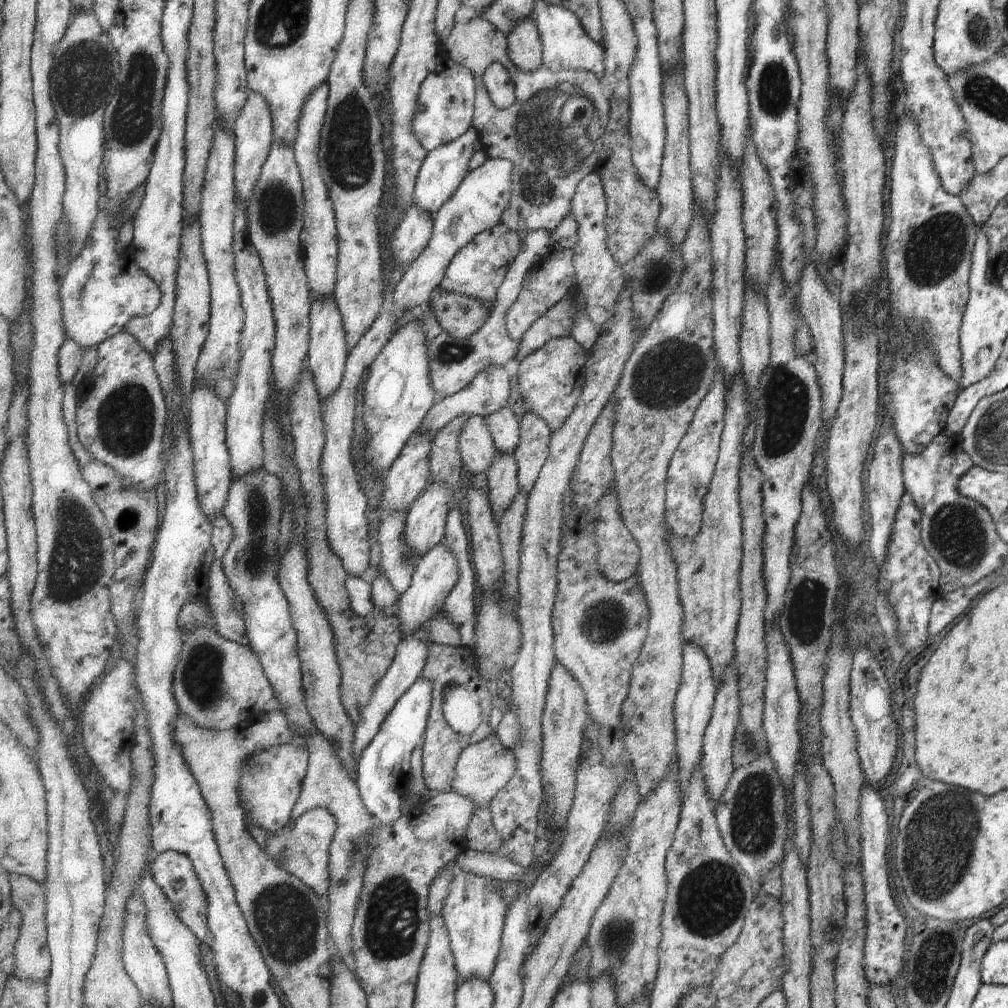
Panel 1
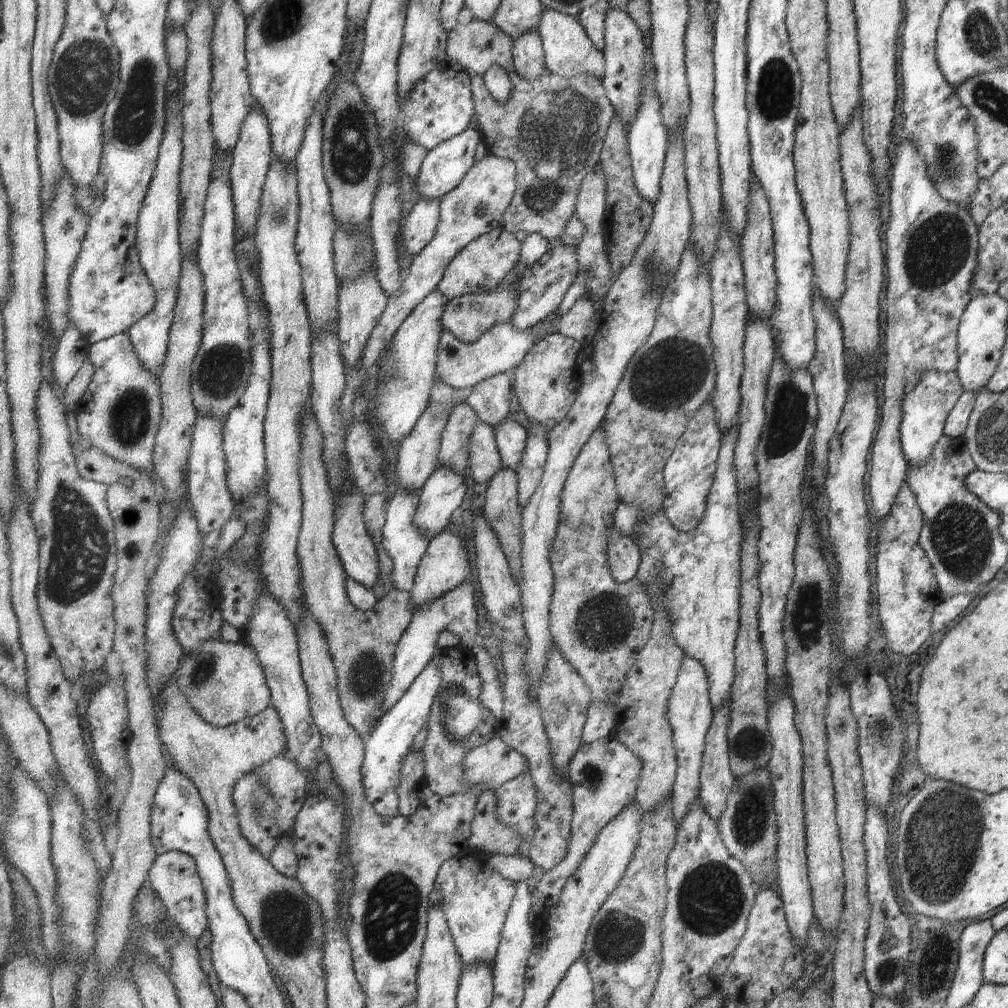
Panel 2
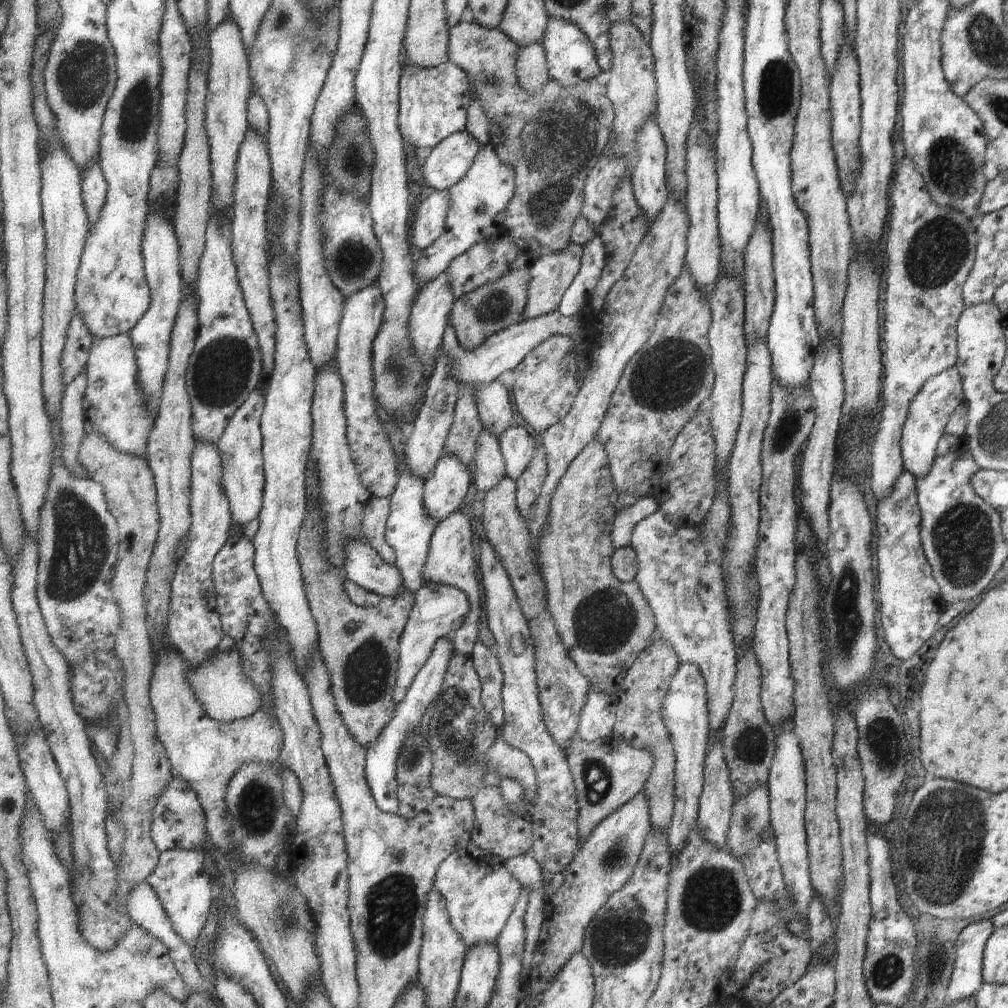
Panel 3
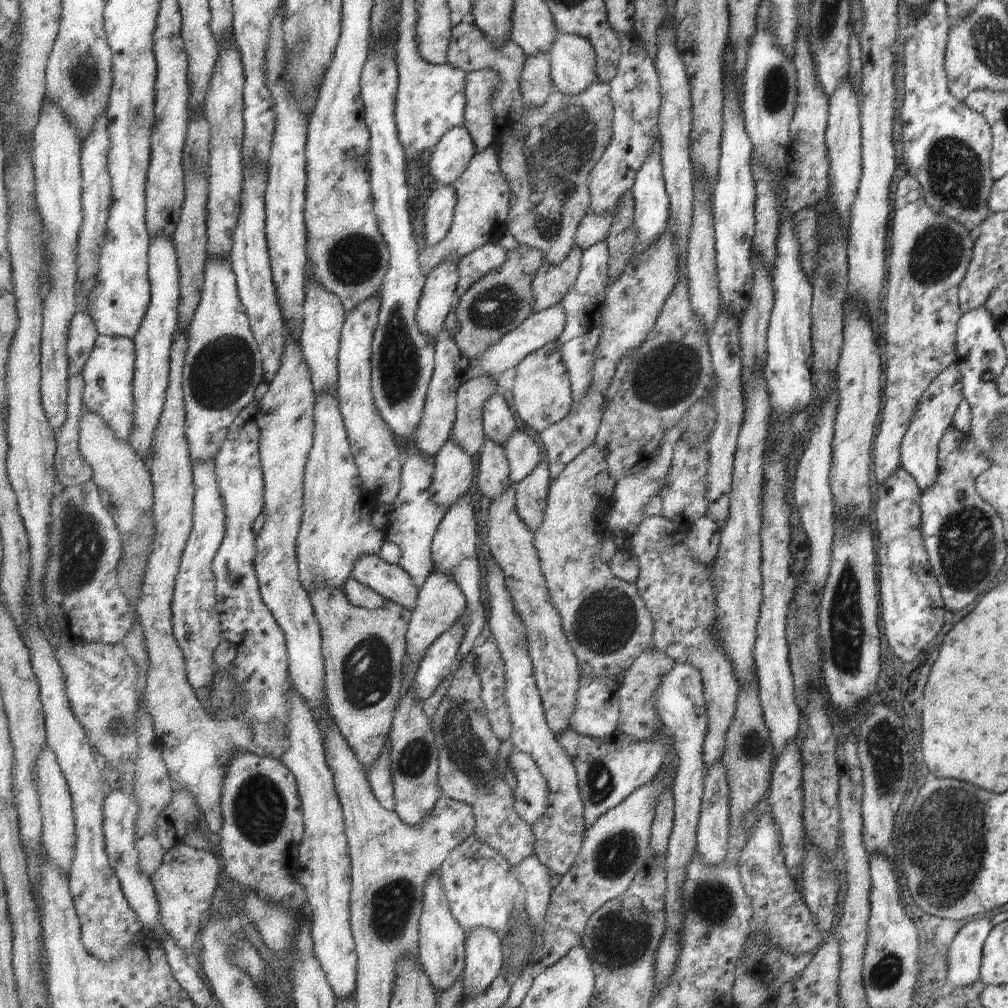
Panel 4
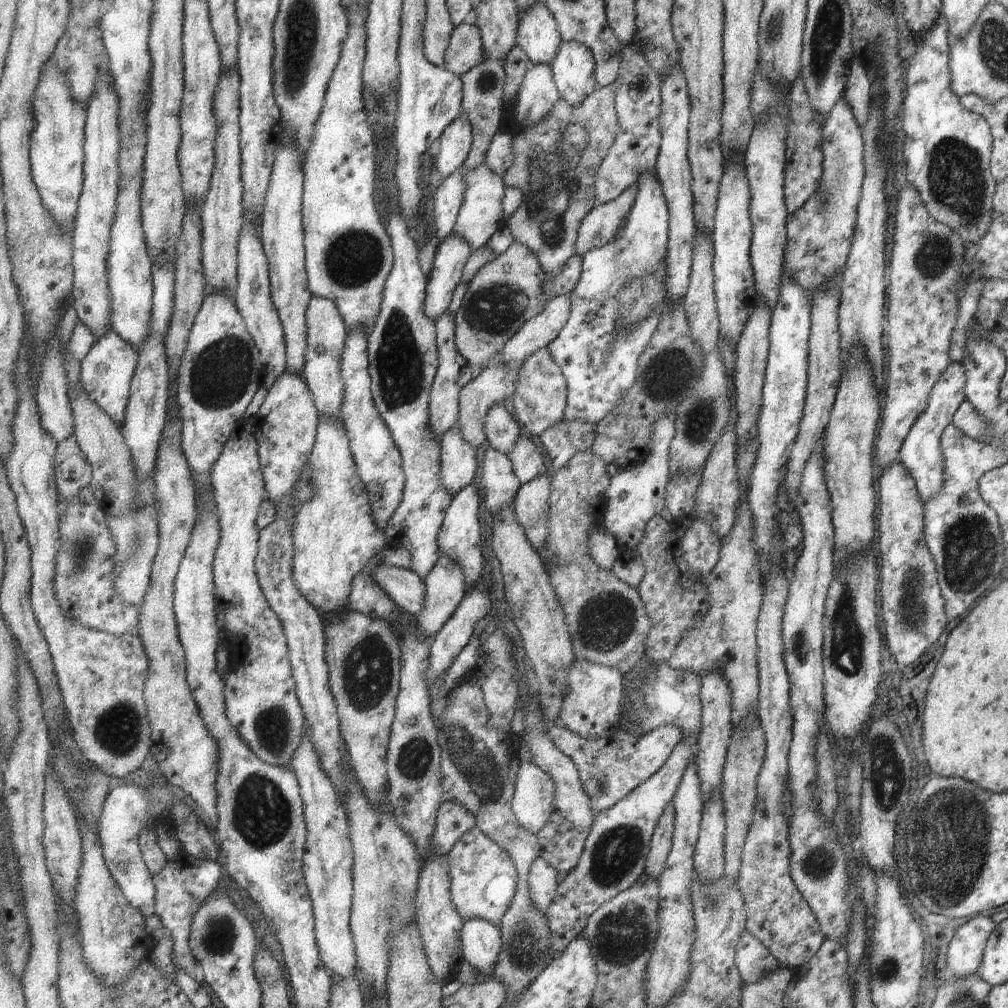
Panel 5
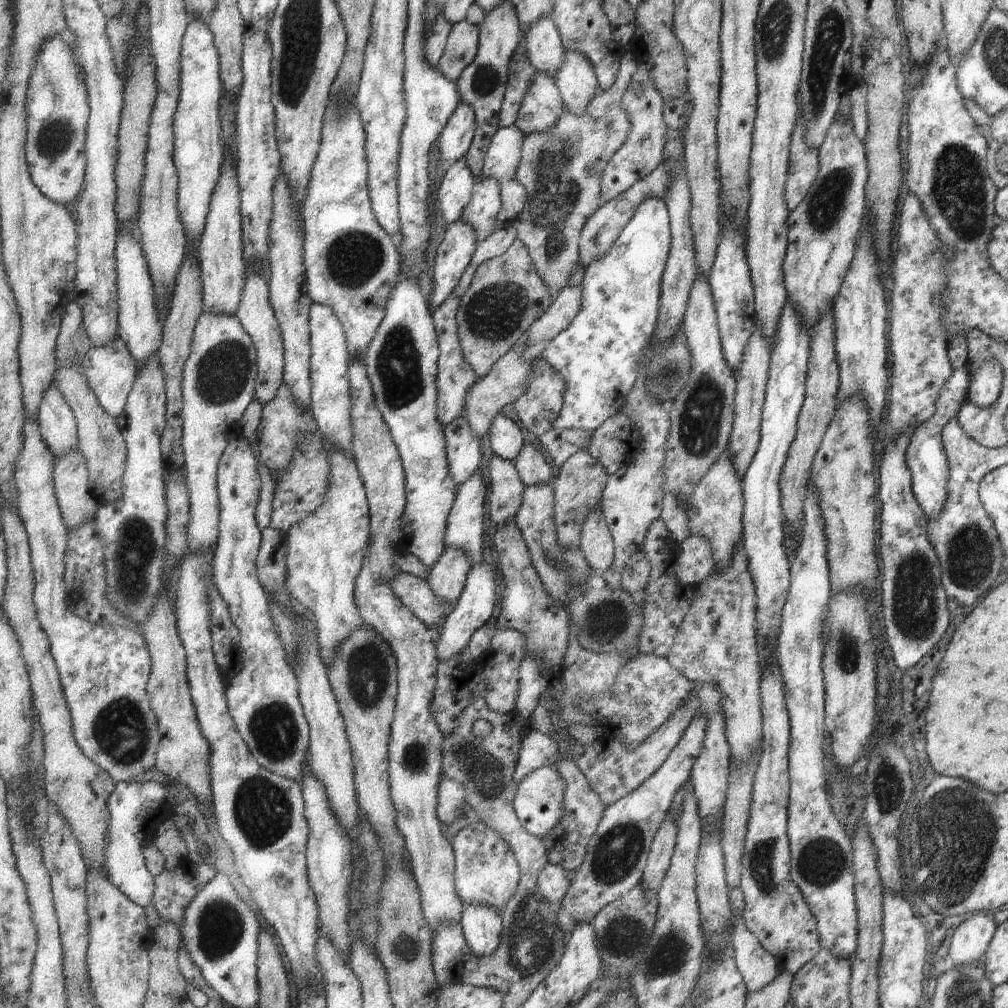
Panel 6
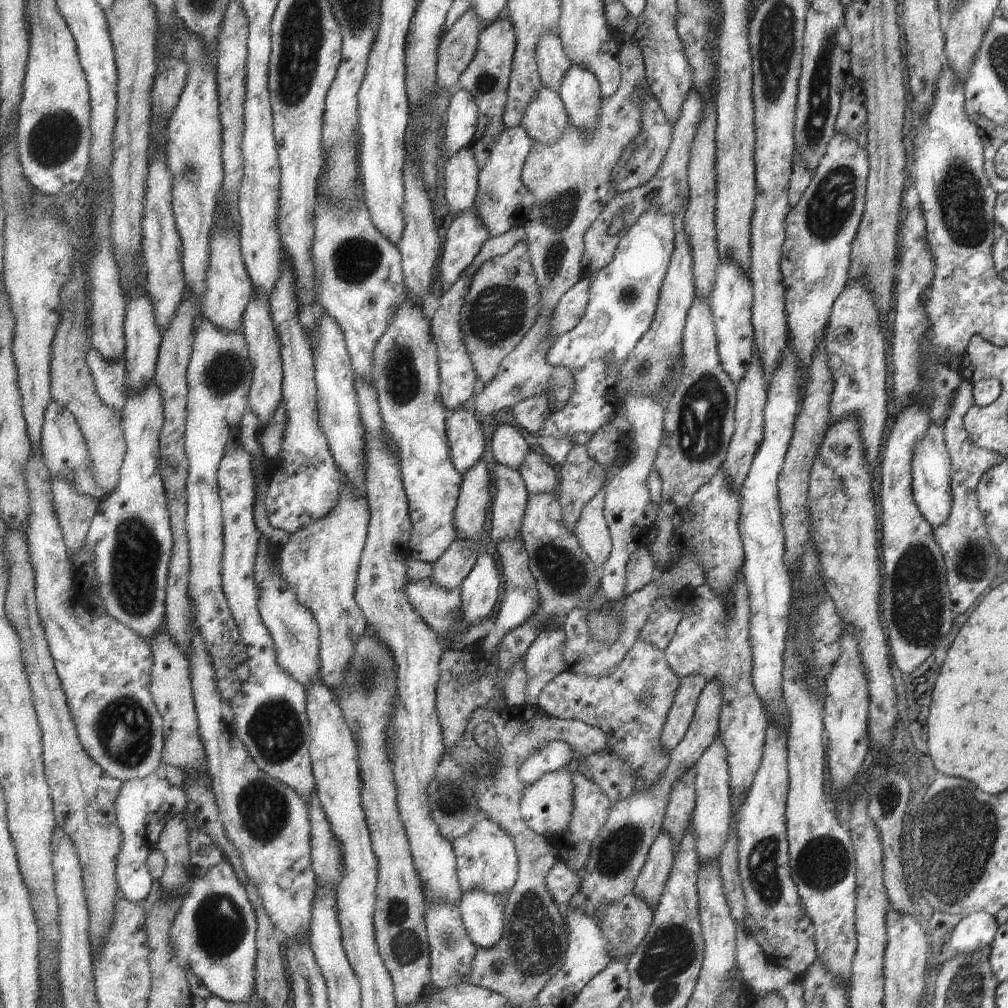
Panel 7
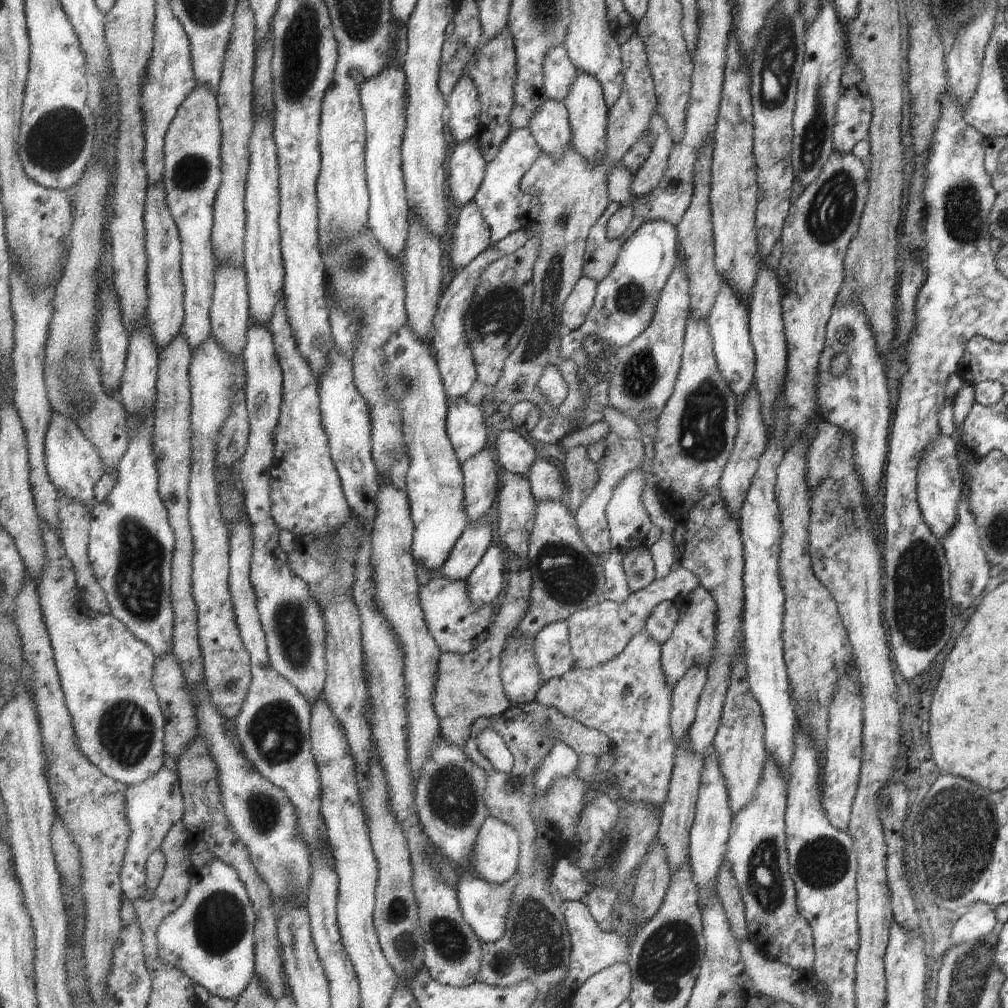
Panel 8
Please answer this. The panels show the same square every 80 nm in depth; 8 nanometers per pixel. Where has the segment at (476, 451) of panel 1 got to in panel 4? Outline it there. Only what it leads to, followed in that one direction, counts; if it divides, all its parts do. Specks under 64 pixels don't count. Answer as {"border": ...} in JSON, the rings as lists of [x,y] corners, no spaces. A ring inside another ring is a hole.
{"border":[[[486,439],[480,450],[478,463],[478,488],[490,500],[499,499],[511,486],[512,472],[507,452],[503,445]]]}

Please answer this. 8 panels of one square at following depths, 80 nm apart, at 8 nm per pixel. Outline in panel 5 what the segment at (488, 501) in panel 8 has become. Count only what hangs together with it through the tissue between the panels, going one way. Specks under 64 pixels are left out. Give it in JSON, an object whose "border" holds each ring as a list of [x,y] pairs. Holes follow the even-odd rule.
{"border":[[[469,484],[463,491],[459,491],[448,508],[445,515],[444,526],[441,527],[438,536],[438,544],[440,545],[441,555],[448,556],[451,560],[461,565],[466,576],[466,584],[474,587],[477,580],[481,578],[483,572],[483,552],[481,552],[481,515],[482,503],[477,494],[477,488],[473,484]]]}

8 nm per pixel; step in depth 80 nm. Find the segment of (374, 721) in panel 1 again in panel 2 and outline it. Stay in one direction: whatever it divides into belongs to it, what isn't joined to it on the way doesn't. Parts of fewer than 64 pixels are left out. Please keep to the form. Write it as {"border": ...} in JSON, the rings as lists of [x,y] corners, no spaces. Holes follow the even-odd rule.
{"border":[[[469,581],[414,610],[412,623],[396,646],[395,668],[388,694],[385,695],[384,714],[404,698],[404,694],[411,688],[411,685],[419,678],[427,665],[434,660],[435,653],[439,649],[438,636],[443,631],[457,632],[465,641],[465,646],[469,648],[479,644],[477,618],[479,618],[479,614],[477,614],[475,590]]]}

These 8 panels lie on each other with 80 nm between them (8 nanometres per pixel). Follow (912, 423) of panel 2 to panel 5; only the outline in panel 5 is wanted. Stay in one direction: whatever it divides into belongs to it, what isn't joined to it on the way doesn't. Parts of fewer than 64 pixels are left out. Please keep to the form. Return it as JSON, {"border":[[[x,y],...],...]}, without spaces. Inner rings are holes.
{"border":[[[949,363],[930,390],[924,411],[917,417],[898,450],[898,460],[910,472],[923,503],[932,499],[942,487],[944,466],[941,460],[940,434],[952,422],[953,413],[964,400],[964,384],[965,375],[961,364]]]}

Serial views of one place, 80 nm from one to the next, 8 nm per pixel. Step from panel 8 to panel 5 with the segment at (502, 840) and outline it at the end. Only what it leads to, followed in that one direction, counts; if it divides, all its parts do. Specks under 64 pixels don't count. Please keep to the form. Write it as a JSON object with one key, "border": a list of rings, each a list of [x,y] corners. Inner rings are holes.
{"border":[[[478,826],[465,834],[448,854],[452,899],[464,920],[484,918],[500,926],[518,891],[518,870],[512,856]]]}

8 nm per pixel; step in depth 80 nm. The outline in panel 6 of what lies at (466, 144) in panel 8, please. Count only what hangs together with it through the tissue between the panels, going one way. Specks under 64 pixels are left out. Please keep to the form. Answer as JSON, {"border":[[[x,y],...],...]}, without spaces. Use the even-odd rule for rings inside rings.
{"border":[[[465,158],[457,160],[445,170],[437,196],[441,220],[445,220],[447,225],[461,219],[464,210],[472,203],[476,180]]]}

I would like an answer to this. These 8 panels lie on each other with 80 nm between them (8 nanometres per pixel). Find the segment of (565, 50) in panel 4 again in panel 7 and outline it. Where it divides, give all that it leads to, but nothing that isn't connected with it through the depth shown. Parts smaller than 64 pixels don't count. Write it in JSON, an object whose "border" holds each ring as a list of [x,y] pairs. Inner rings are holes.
{"border":[[[573,64],[560,88],[570,122],[593,133],[599,124],[602,90],[600,81],[588,68]]]}

